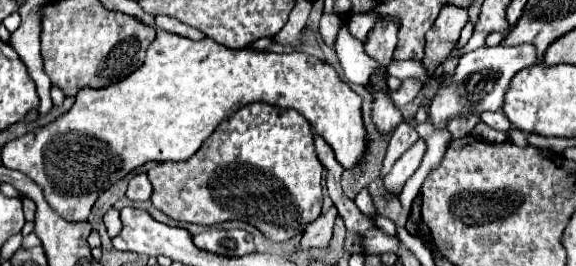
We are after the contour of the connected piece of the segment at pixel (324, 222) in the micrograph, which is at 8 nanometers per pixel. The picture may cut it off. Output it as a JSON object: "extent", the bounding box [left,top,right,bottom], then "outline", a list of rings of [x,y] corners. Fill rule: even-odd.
{"extent":[301,207,337,249],"outline":[[[331,207],[323,217],[319,217],[317,221],[313,221],[311,225],[307,225],[307,231],[303,235],[301,247],[319,247],[319,249],[327,249],[329,241],[331,241],[331,227],[337,219],[337,207]]]}

